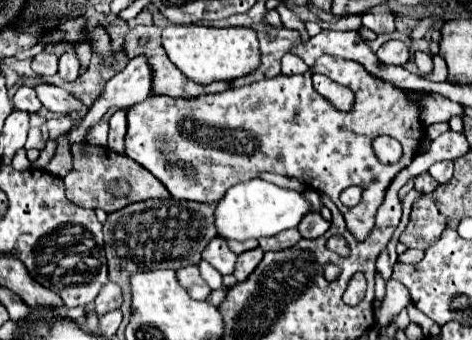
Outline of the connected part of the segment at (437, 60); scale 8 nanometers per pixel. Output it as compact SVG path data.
M433 55L433 71L425 73L423 77L427 77L429 81L445 81L447 79L447 65L439 55Z

